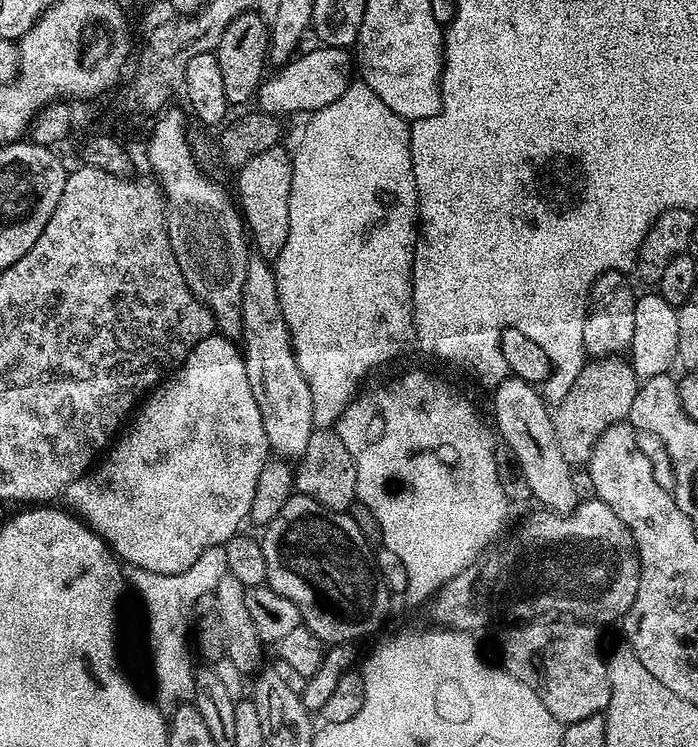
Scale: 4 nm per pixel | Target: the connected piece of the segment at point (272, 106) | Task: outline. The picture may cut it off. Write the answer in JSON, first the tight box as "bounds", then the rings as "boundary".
{"bounds":[254,47,354,114],"boundary":[[[315,47],[309,52],[301,51],[277,71],[280,72],[277,76],[269,75],[261,83],[260,90],[254,97],[255,103],[260,103],[257,104],[259,111],[273,114],[311,114],[322,110],[322,106],[330,106],[330,102],[338,102],[338,98],[346,94],[346,90],[354,82],[353,53],[347,48]]]}

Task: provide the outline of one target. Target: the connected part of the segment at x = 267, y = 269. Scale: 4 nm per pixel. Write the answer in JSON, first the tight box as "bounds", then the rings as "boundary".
{"bounds":[240,258,314,462],"boundary":[[[261,258],[249,259],[240,313],[246,378],[250,378],[250,390],[254,393],[254,402],[258,402],[258,414],[262,414],[262,430],[266,430],[266,442],[277,457],[289,462],[295,461],[306,450],[307,444],[310,443],[310,434],[314,431],[314,398],[310,398],[310,386],[306,386],[306,378],[298,368],[292,349],[292,335],[286,326],[282,306],[278,302],[276,274],[269,261]]]}

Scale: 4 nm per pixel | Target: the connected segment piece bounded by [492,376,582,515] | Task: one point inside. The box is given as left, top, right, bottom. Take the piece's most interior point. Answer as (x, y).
(523, 419)

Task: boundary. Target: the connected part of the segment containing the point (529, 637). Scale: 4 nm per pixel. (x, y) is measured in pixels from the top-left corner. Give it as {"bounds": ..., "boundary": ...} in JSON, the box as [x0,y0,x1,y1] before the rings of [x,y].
{"bounds":[500,618,610,726],"boundary":[[[539,618],[531,622],[512,626],[504,636],[504,645],[500,648],[502,667],[518,682],[530,686],[534,694],[538,694],[540,704],[546,706],[549,717],[557,720],[561,726],[574,722],[582,722],[582,718],[599,716],[607,709],[610,702],[610,678],[608,677],[608,662],[606,648],[600,641],[601,629],[597,625],[585,622],[582,619]]]}

